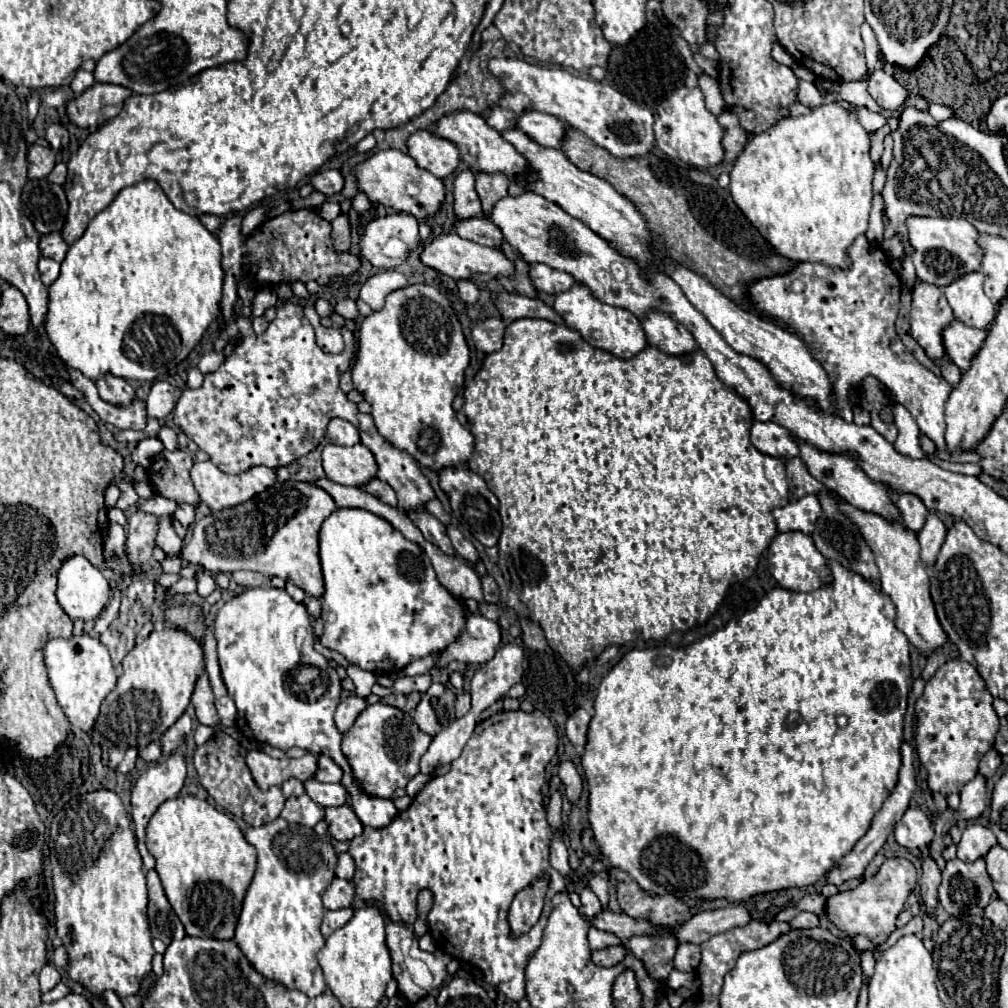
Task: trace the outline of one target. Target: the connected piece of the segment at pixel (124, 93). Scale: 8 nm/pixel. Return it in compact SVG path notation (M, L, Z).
M95 83L79 98L67 104L67 116L71 124L79 128L97 128L109 118L119 114L119 108L133 92L129 88L117 86L117 90L107 83Z

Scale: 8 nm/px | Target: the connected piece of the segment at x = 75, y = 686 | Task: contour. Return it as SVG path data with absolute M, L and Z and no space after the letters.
M89 634L71 636L67 640L53 638L45 644L45 668L49 684L57 696L57 704L71 722L75 730L87 732L93 728L95 718L99 716L99 706L105 696L115 688L117 672L111 664L107 646Z

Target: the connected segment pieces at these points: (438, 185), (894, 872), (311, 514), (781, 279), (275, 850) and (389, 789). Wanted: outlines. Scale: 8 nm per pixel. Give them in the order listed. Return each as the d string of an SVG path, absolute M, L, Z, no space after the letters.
M377 150L375 154L371 154L367 160L359 162L353 168L353 176L355 176L357 188L363 194L367 194L369 202L383 204L397 212L407 212L415 218L433 216L445 200L443 182L435 178L431 172L419 168L415 160L401 150Z
M887 858L873 878L865 878L861 882L861 886L857 886L855 890L839 892L839 894L831 896L827 900L825 912L827 912L829 920L839 930L843 930L845 934L849 934L849 936L863 934L871 942L881 944L889 938L891 932L895 932L897 916L903 910L903 904L905 904L911 888L915 886L915 882L917 882L915 866L909 860L905 860L905 858Z
M275 482L265 492L239 506L201 518L185 548L181 548L179 554L167 554L167 558L179 558L183 564L201 566L213 574L253 570L265 576L279 576L297 584L305 594L319 598L325 592L319 564L319 528L335 510L333 498L315 484Z
M865 236L855 238L847 248L847 256L851 264L843 270L817 262L803 262L789 274L759 280L749 286L749 300L759 314L779 318L783 326L789 326L791 332L803 336L813 356L829 372L839 406L837 414L843 420L853 422L847 392L851 388L859 390L859 382L871 374L911 412L921 434L933 440L937 450L947 452L943 414L951 384L919 364L895 332L901 292L899 276L889 268L889 260L881 246L869 244Z
M281 816L259 828L249 826L245 840L257 850L257 870L233 940L265 978L301 990L309 998L321 996L327 990L317 962L317 952L325 944L319 932L325 912L321 894L335 878L337 854L331 842L317 836L313 828L291 824Z
M371 704L367 706L343 734L343 754L353 768L355 780L361 788L379 798L391 798L397 788L405 788L407 782L419 772L419 758L425 754L431 736L423 734L417 724L389 704Z

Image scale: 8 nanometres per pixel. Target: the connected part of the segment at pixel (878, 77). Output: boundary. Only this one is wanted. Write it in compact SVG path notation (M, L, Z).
M875 70L869 78L869 84L867 84L867 92L873 96L873 100L889 110L889 112L895 112L897 108L901 108L907 100L907 90L893 78L889 76L887 72L883 70Z

